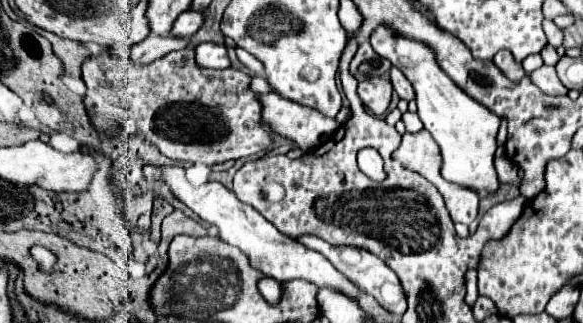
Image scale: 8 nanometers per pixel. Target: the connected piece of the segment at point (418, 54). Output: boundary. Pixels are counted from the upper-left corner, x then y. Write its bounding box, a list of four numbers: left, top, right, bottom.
[371,27,501,195]

